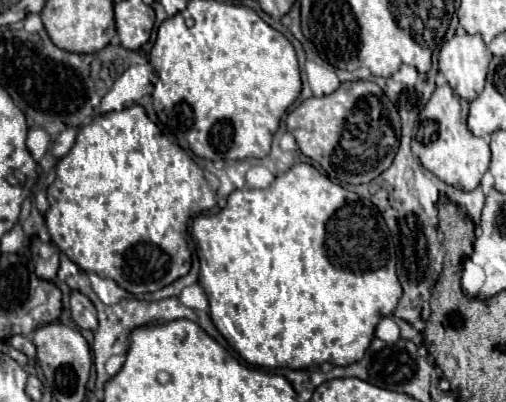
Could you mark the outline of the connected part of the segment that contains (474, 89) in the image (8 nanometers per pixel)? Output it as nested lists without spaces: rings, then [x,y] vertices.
[[[456,34],[440,48],[438,62],[440,72],[460,98],[470,102],[484,90],[490,52],[480,34]]]

